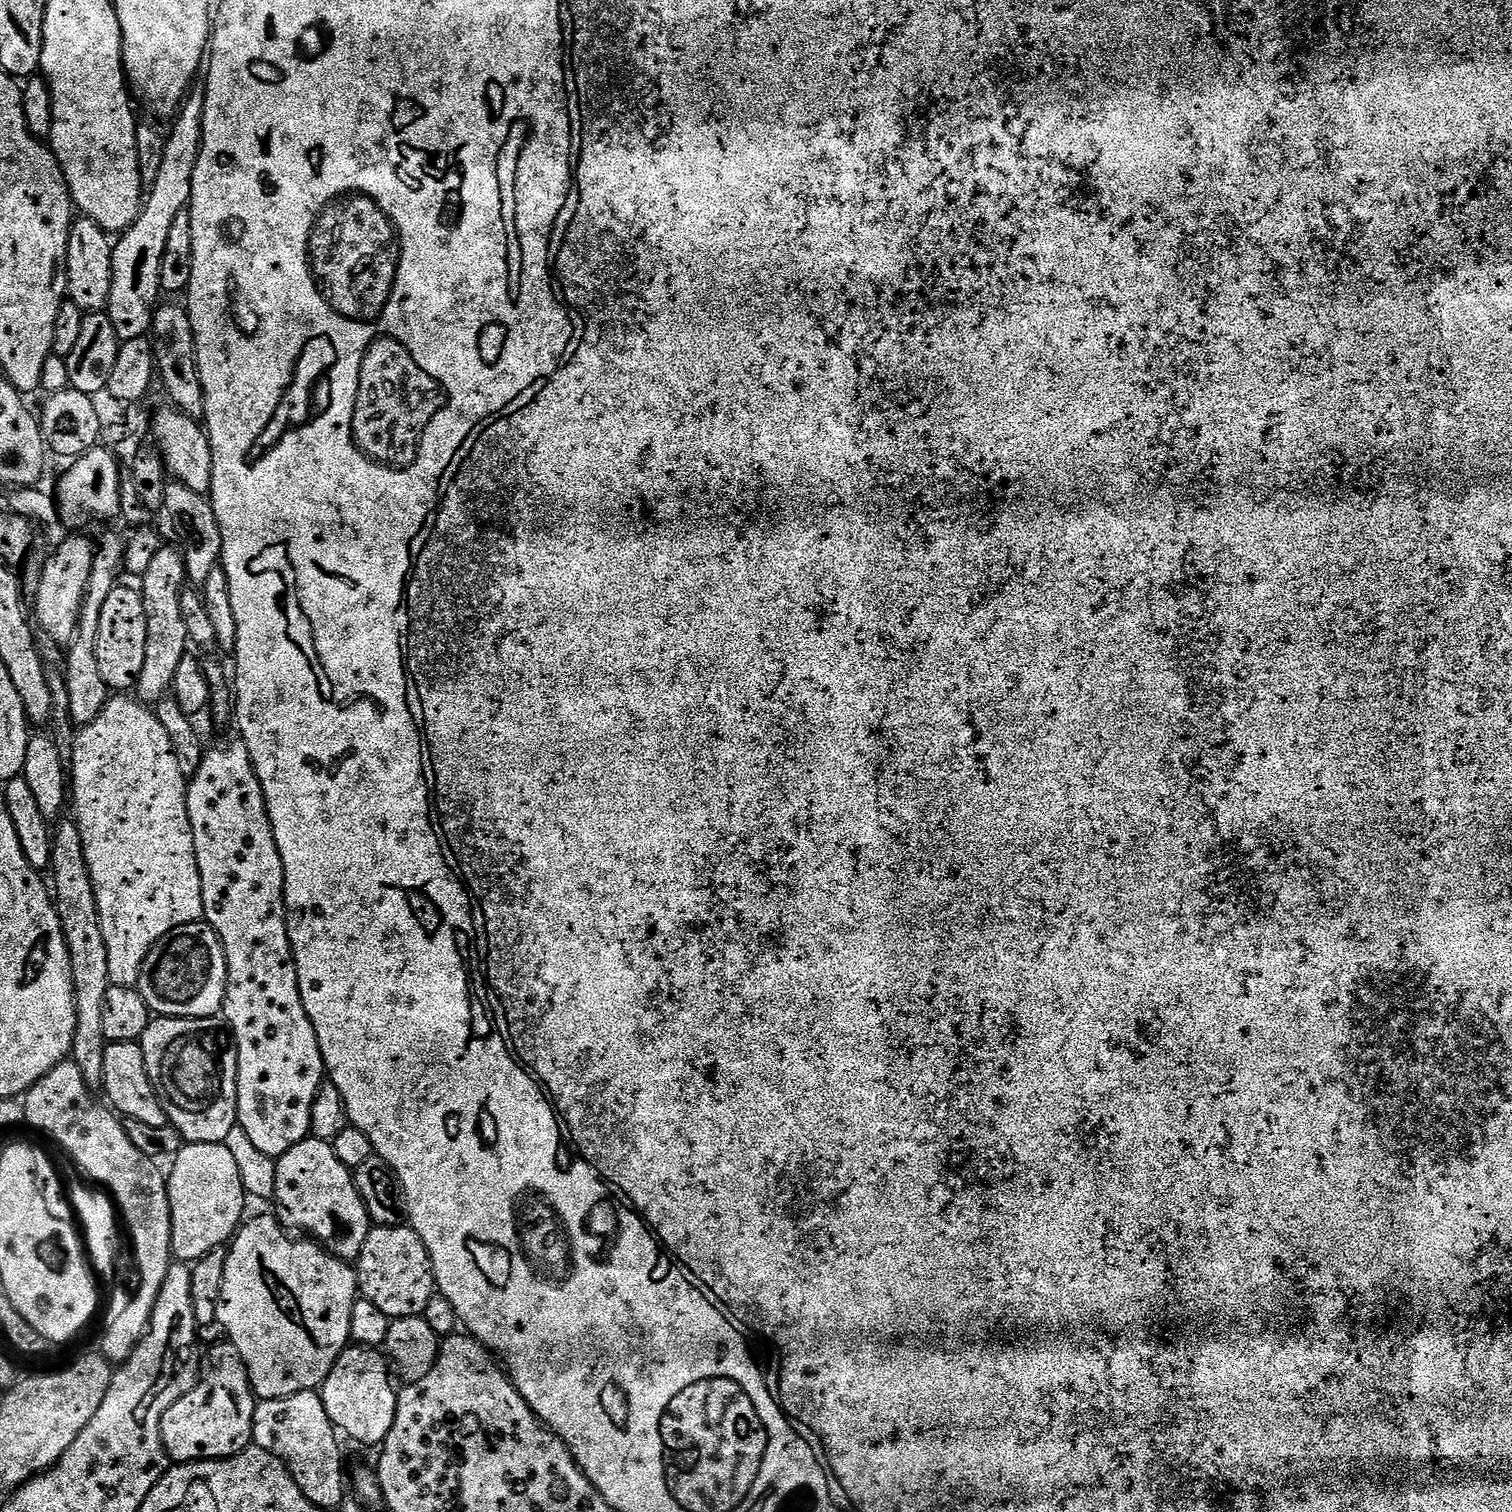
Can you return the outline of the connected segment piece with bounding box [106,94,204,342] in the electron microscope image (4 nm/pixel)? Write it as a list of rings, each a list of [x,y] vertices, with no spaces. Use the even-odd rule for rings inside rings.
[[[189,95],[171,121],[172,133],[169,131],[164,141],[158,178],[154,178],[154,182],[147,189],[138,218],[115,241],[112,249],[112,285],[106,311],[122,342],[143,336],[151,329],[152,314],[162,296],[160,263],[166,248],[166,237],[170,234],[170,225],[174,218],[187,209],[192,199],[192,179],[200,153],[203,117],[203,95]]]

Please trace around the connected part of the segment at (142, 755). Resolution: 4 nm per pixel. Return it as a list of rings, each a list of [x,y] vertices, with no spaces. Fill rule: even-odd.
[[[128,694],[113,695],[98,714],[98,718],[94,718],[94,722],[83,725],[77,731],[73,748],[73,764],[70,769],[70,808],[76,811],[74,819],[82,834],[84,857],[96,895],[102,938],[106,938],[106,963],[110,966],[110,985],[113,988],[136,988],[140,983],[142,962],[146,954],[150,954],[154,945],[166,934],[170,934],[170,930],[204,920],[202,882],[198,874],[198,862],[194,850],[194,834],[186,810],[186,773],[180,769],[178,758],[172,753],[170,734],[166,734],[162,722],[158,722],[155,711],[149,705]]]

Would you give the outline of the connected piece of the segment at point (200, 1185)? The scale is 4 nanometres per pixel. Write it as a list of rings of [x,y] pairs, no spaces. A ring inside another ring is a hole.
[[[184,1144],[171,1161],[172,1173],[167,1173],[170,1218],[172,1219],[172,1254],[177,1261],[195,1262],[216,1248],[227,1245],[236,1235],[245,1219],[244,1200],[246,1193],[238,1165],[230,1150],[222,1144]]]

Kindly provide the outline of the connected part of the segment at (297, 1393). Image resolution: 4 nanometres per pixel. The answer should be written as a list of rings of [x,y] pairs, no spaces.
[[[292,1390],[257,1403],[252,1423],[252,1444],[283,1464],[302,1494],[321,1510],[339,1509],[346,1499],[346,1472],[340,1457],[338,1433],[326,1414],[319,1391]]]

